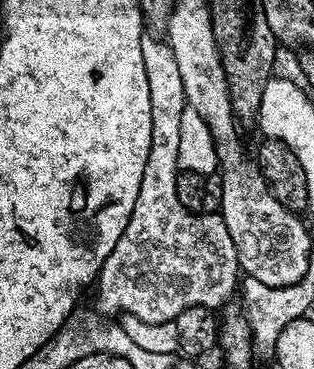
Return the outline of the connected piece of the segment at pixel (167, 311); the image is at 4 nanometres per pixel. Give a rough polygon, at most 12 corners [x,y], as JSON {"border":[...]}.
{"border":[[168,42],[141,45],[151,150],[97,308],[167,323],[238,291],[220,213],[175,194],[187,107]]}

